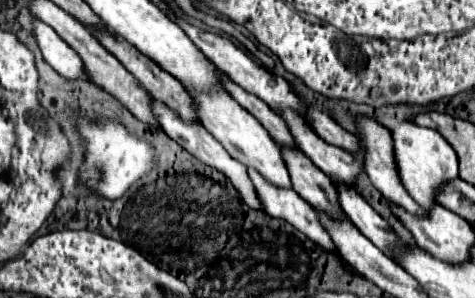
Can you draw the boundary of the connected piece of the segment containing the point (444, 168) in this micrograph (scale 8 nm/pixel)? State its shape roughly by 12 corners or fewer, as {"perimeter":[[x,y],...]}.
{"perimeter":[[398,123],[398,173],[420,207],[458,177],[456,151],[434,129]]}

